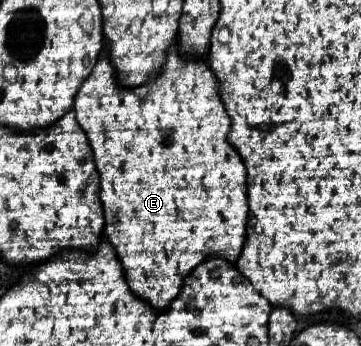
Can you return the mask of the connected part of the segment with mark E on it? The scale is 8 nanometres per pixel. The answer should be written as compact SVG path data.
M171 46L163 74L137 86L137 90L127 90L117 84L115 70L107 52L103 52L91 76L83 82L73 110L87 134L101 174L105 238L115 248L133 294L149 302L157 312L165 312L181 292L177 278L185 278L199 262L209 260L213 254L231 264L237 262L245 244L249 214L245 166L237 150L227 142L231 118L219 98L219 84L205 62L189 62L179 56L177 46Z

